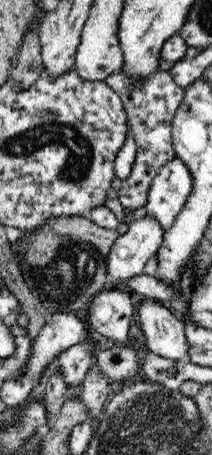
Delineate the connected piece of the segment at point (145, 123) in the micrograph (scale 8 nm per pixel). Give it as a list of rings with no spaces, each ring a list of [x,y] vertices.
[[[162,67],[144,81],[133,81],[122,69],[104,80],[121,97],[127,111],[130,133],[136,142],[136,158],[131,166],[131,174],[123,180],[118,191],[118,199],[124,208],[144,210],[149,188],[155,175],[170,160],[177,157],[172,143],[172,120],[183,102],[184,88],[173,80],[170,72]]]

